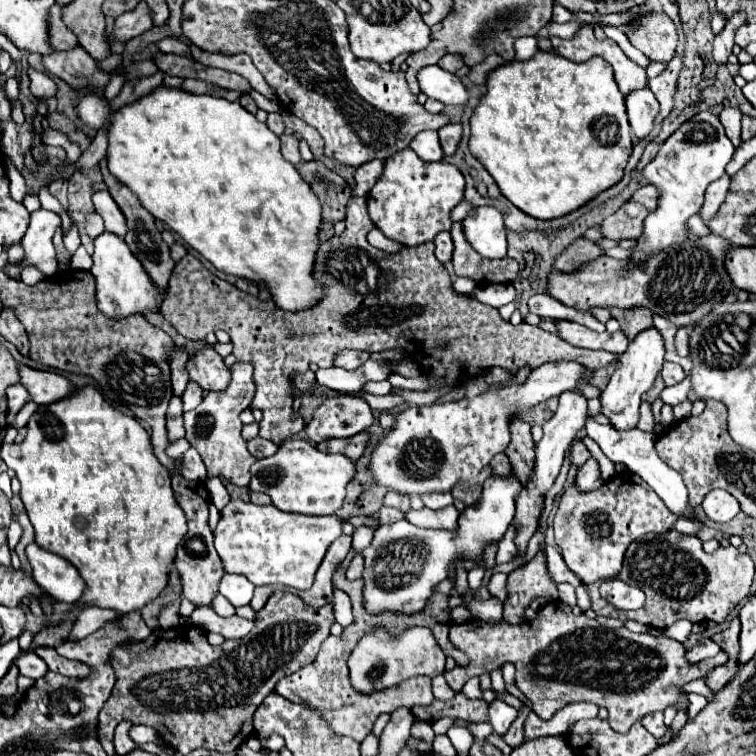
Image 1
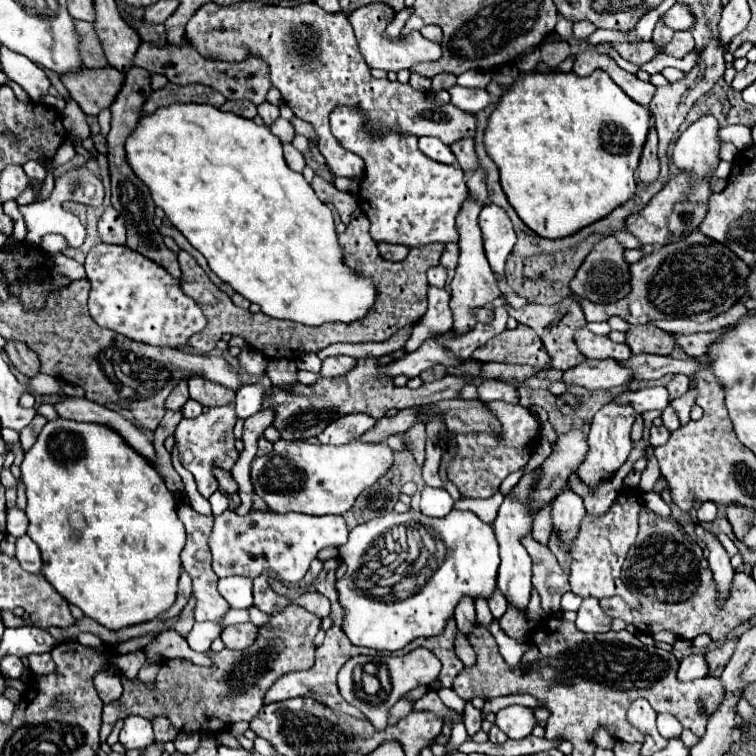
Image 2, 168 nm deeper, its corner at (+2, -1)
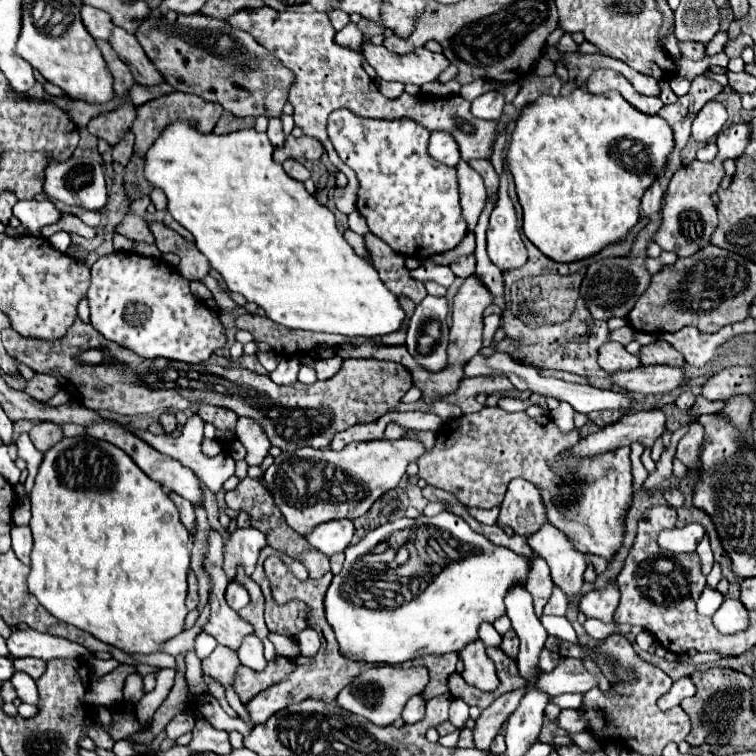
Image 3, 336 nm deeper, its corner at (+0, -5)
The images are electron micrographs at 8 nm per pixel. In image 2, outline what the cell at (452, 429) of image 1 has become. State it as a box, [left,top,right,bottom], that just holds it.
[561,360,631,390]

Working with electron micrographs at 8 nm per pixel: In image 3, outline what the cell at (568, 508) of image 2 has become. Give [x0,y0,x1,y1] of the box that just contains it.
[527,522,585,600]

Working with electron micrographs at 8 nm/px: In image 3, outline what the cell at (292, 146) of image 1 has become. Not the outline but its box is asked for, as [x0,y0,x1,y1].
[283,160,309,182]

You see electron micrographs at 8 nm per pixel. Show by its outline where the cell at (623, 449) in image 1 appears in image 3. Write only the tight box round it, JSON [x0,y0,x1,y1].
[713,596,749,634]

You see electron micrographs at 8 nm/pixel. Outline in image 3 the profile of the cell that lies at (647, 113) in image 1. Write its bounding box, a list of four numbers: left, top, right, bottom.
[641,180,663,218]

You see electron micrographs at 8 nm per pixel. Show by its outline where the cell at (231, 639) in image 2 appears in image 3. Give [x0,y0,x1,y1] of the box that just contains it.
[237,634,267,672]

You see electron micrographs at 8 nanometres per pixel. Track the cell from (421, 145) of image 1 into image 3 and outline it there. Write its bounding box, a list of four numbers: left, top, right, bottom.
[429,132,459,166]

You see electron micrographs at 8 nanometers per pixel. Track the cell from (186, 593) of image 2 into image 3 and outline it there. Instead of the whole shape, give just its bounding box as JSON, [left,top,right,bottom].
[187,572,199,610]

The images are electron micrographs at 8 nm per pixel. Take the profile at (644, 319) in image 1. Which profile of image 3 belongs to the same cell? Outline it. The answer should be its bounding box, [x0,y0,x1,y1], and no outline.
[639,340,685,366]

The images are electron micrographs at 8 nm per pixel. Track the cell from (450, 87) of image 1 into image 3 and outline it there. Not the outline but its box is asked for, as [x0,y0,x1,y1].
[471,92,505,120]

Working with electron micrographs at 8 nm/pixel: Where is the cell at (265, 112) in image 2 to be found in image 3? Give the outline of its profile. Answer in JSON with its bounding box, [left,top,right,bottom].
[269,120,285,148]

